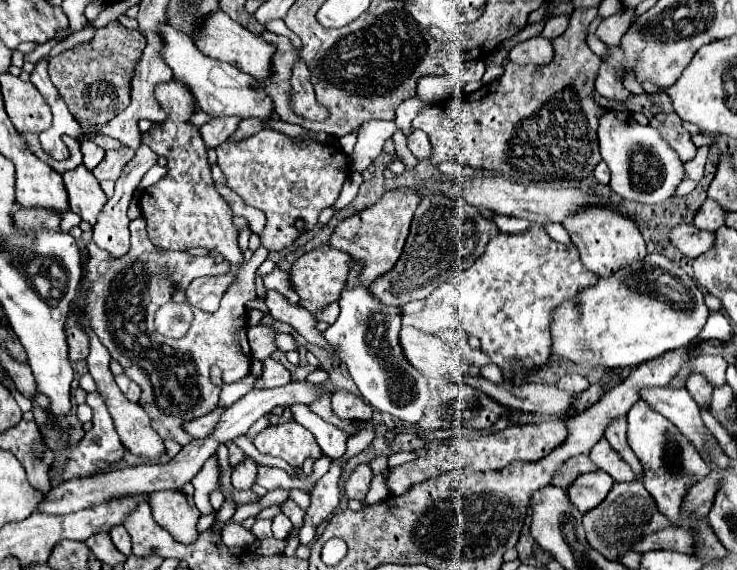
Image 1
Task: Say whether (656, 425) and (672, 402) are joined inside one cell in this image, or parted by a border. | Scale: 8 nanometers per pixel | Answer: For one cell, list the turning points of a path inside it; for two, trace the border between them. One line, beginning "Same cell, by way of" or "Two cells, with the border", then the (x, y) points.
Two cells, with the border (648, 404), (650, 404), (651, 408), (655, 409), (655, 412), (661, 413), (666, 419), (672, 421), (678, 429)

